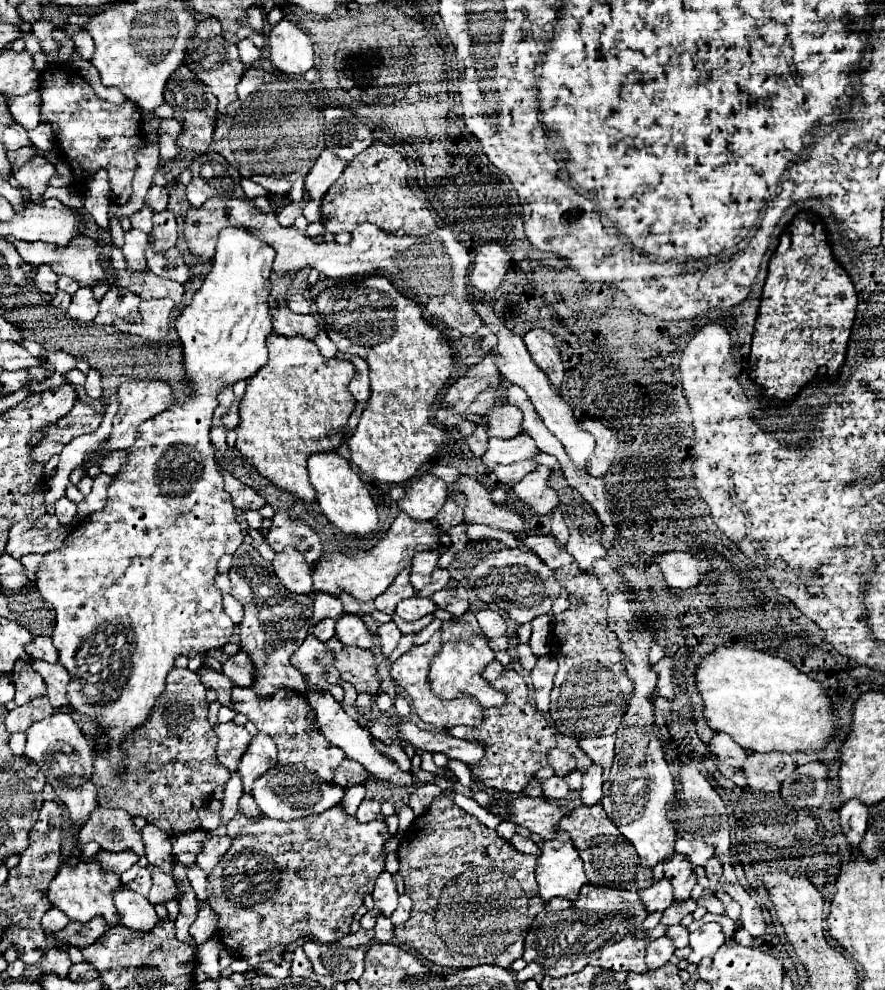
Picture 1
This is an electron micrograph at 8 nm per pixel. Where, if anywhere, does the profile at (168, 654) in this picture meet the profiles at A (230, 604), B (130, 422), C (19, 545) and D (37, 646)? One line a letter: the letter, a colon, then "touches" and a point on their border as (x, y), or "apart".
A: touches (226, 613)
B: touches (145, 421)
C: touches (65, 540)
D: touches (55, 647)

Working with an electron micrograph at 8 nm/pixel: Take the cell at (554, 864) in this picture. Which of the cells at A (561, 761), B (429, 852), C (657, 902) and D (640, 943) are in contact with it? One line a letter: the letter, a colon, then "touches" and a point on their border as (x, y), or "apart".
A: apart
B: touches (537, 883)
C: apart
D: touches (569, 899)

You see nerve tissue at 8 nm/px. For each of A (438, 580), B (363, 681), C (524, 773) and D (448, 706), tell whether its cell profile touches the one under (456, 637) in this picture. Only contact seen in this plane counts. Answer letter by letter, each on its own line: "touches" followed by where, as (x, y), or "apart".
A: apart
B: apart
C: touches (502, 692)
D: touches (437, 693)

